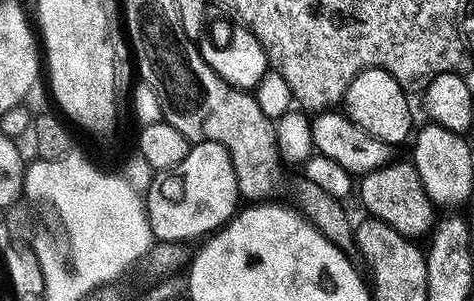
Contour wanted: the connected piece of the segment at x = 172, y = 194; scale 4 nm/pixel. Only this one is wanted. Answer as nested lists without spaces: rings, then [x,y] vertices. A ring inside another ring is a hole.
[[[216,140],[192,143],[185,158],[175,168],[164,168],[152,176],[155,177],[145,191],[145,207],[151,235],[156,241],[176,242],[191,240],[194,236],[206,237],[228,223],[240,207],[233,158],[226,146]]]

